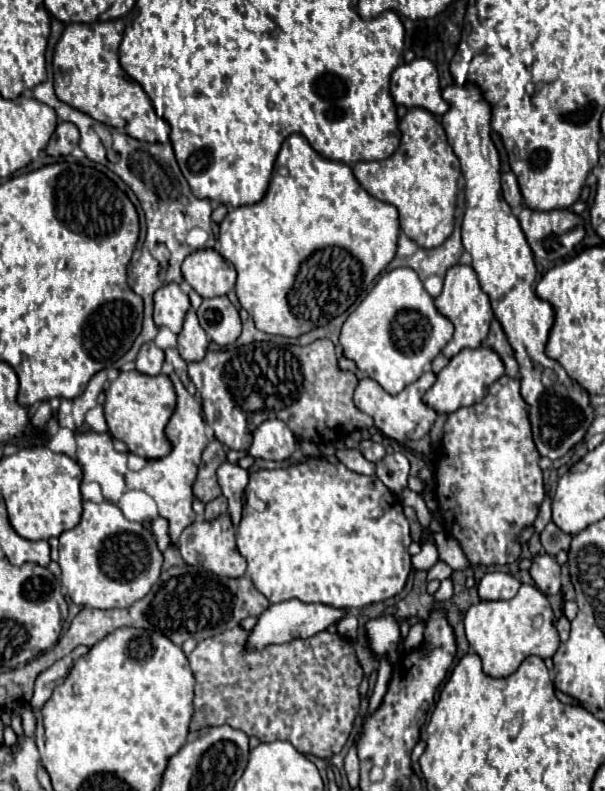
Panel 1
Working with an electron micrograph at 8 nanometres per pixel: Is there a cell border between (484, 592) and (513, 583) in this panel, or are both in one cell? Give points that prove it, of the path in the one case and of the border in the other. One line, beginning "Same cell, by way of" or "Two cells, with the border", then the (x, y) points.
Same cell, by way of (490, 580)

